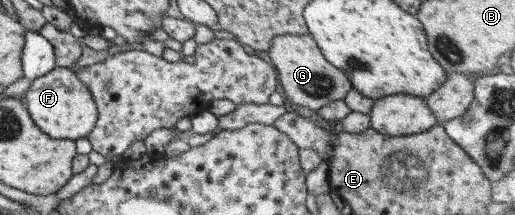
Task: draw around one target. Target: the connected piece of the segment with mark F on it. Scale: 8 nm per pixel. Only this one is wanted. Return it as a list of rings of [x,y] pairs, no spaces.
[[[54,67],[47,73],[31,81],[31,85],[22,96],[31,120],[49,138],[75,141],[77,138],[86,137],[98,117],[97,108],[88,88],[74,76],[73,69]]]

